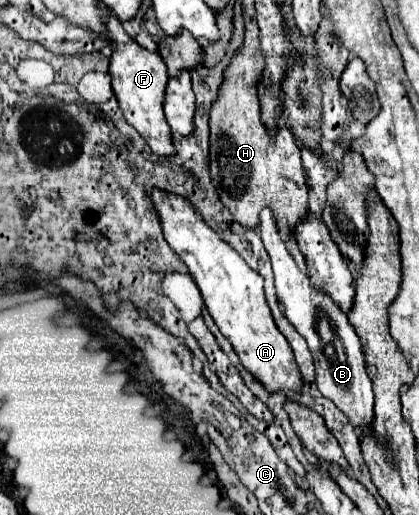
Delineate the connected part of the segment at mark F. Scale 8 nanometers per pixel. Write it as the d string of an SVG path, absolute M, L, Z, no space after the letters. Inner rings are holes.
M117 16L107 18L107 30L109 38L113 44L117 44L117 50L111 56L109 64L109 76L111 76L111 86L115 92L115 98L119 102L119 108L125 116L125 120L141 134L141 138L149 144L153 154L157 156L173 156L173 138L171 138L171 128L167 126L165 114L163 114L163 102L165 102L165 86L169 82L167 66L161 60L159 54L153 54L145 48L141 48L135 40L127 36L123 30L121 22Z

